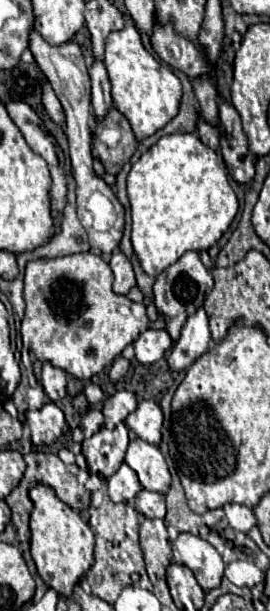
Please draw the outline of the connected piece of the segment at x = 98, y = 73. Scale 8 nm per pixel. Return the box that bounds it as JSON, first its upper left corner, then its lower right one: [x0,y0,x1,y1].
[89,61,113,119]

